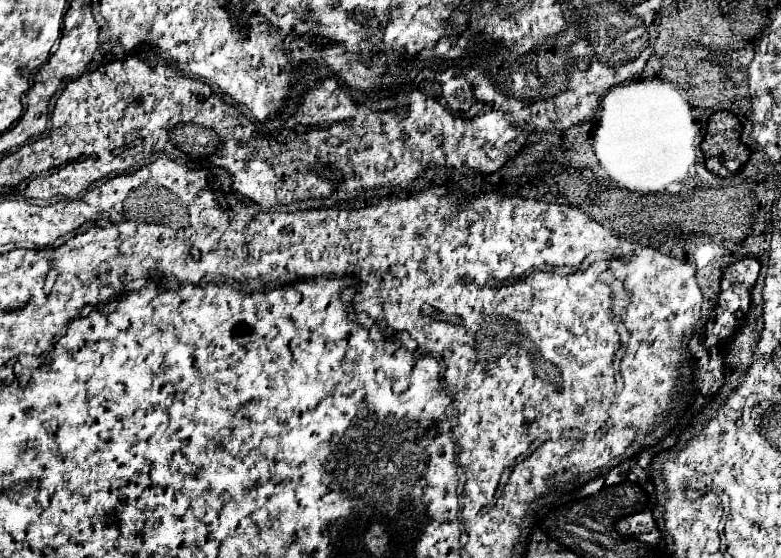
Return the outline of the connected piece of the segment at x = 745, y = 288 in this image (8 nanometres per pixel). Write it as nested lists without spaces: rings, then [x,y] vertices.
[[[743,257],[741,261],[735,261],[723,269],[721,275],[721,289],[723,293],[731,293],[735,287],[735,295],[749,297],[749,289],[757,281],[759,275],[759,261],[753,257]]]

